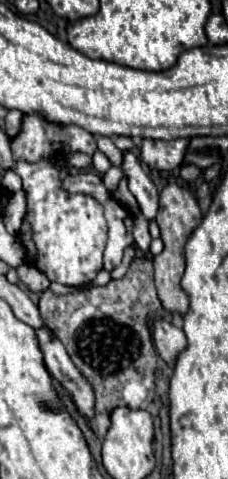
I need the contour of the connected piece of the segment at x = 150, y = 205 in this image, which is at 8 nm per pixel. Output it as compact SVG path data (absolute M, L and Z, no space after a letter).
M123 152L123 172L129 178L129 190L139 202L147 222L153 222L159 212L159 190L153 180L143 172L139 160L131 152Z

